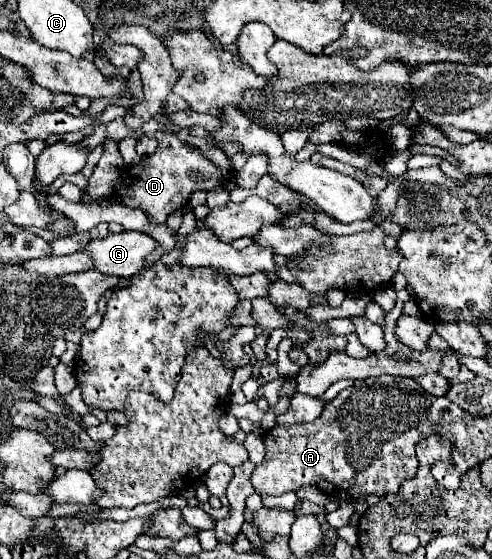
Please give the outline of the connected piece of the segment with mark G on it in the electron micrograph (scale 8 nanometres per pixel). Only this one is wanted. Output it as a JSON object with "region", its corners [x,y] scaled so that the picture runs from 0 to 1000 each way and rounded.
{"region":[[[285,413],[220,417],[211,428],[187,428],[167,442],[167,453],[183,456],[195,485],[211,492],[268,496],[293,460],[317,445],[317,431]]]}

